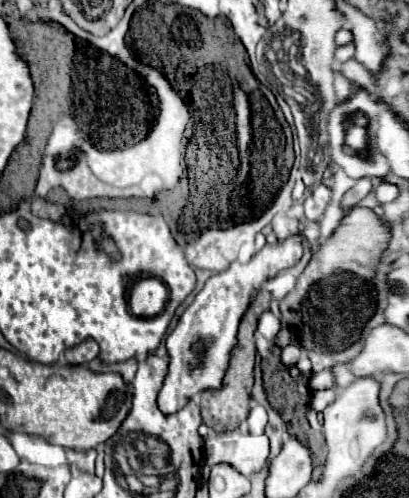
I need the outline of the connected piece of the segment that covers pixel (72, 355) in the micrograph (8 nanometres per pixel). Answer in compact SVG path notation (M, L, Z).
M87 339L87 341L81 343L77 349L67 351L67 353L65 353L67 363L69 363L69 365L87 365L89 359L93 359L95 355L99 355L99 347L93 345L93 349L91 349L91 343L93 343L93 341Z

